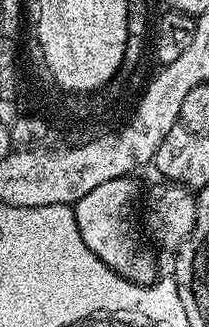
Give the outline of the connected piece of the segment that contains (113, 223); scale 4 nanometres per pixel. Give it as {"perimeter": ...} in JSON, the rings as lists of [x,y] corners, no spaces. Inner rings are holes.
{"perimeter":[[[131,177],[106,180],[106,184],[98,184],[98,188],[94,188],[94,192],[86,192],[86,196],[82,196],[82,200],[78,200],[74,204],[76,223],[82,240],[86,240],[86,248],[90,248],[90,252],[94,252],[94,256],[98,256],[98,260],[102,260],[102,264],[106,264],[126,280],[147,284],[157,281],[158,273],[156,274],[156,262],[152,259],[151,252],[144,250],[139,236],[136,235],[135,218],[138,218],[138,206],[136,210],[136,186],[132,181]]]}

